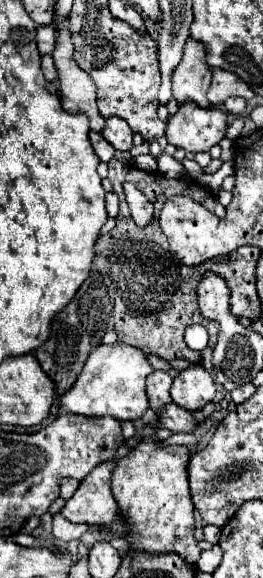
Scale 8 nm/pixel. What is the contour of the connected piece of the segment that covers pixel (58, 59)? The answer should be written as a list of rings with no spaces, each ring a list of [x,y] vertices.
[[[67,20],[57,28],[59,44],[55,46],[53,58],[55,66],[59,68],[59,86],[61,86],[61,100],[63,108],[71,114],[87,114],[91,120],[91,130],[101,132],[105,118],[99,114],[95,104],[95,84],[93,80],[75,64],[73,60],[73,44],[71,36],[67,36]]]

